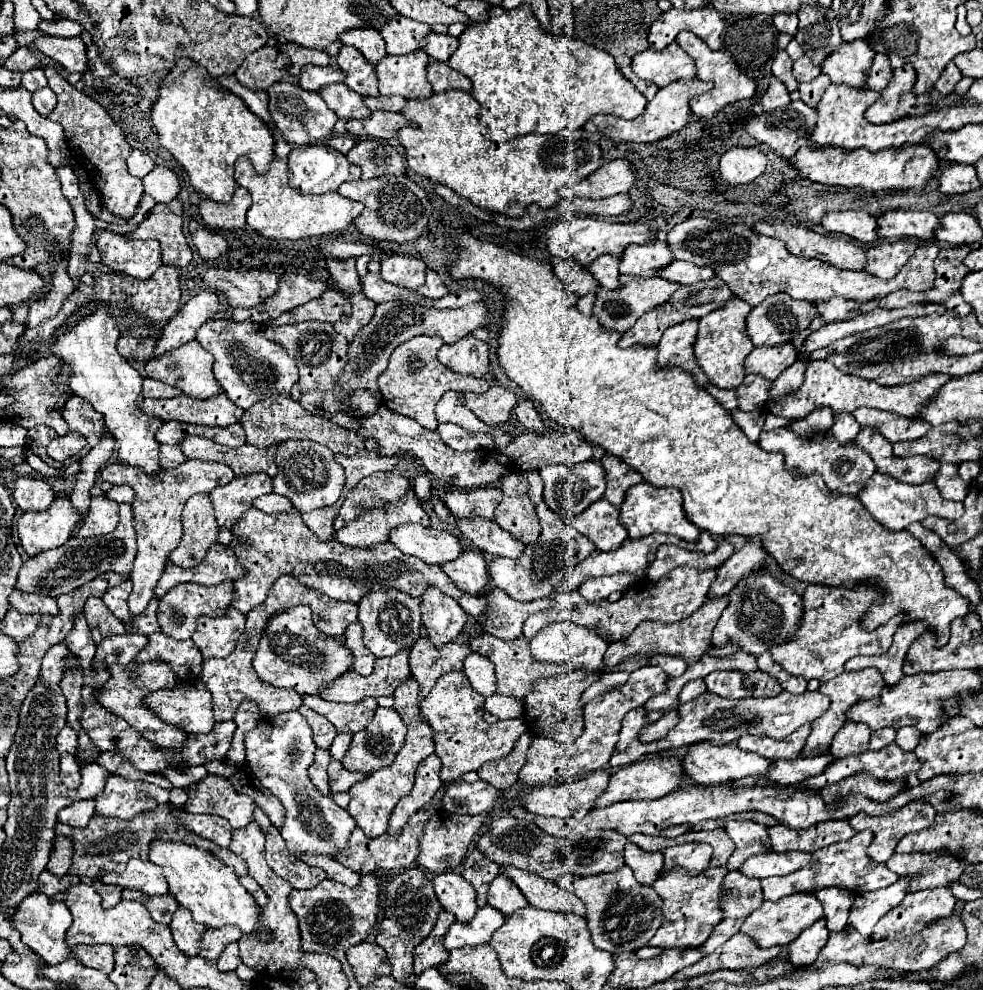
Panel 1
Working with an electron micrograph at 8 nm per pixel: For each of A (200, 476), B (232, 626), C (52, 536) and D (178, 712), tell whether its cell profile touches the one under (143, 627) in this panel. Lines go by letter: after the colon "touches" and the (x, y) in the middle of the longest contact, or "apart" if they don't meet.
A: touches (143, 609)
B: apart
C: apart
D: apart

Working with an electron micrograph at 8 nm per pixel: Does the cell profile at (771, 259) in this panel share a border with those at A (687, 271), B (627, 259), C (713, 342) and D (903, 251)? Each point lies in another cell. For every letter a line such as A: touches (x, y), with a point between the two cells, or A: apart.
A: touches (698, 265)
B: touches (669, 247)
C: touches (743, 300)
D: touches (897, 273)

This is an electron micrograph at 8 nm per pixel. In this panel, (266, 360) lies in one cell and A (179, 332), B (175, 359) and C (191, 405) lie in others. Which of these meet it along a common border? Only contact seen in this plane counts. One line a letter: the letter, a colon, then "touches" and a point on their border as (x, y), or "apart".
A: touches (203, 324)
B: touches (213, 363)
C: touches (231, 401)

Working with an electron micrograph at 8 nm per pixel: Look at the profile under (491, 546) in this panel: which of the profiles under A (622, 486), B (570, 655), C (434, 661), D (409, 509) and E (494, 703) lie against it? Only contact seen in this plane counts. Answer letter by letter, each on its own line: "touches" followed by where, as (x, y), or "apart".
A: apart
B: apart
C: apart
D: apart
E: apart

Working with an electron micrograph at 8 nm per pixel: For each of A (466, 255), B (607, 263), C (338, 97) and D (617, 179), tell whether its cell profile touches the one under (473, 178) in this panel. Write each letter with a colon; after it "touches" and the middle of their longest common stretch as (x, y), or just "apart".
A: apart
B: apart
C: apart
D: touches (578, 182)

